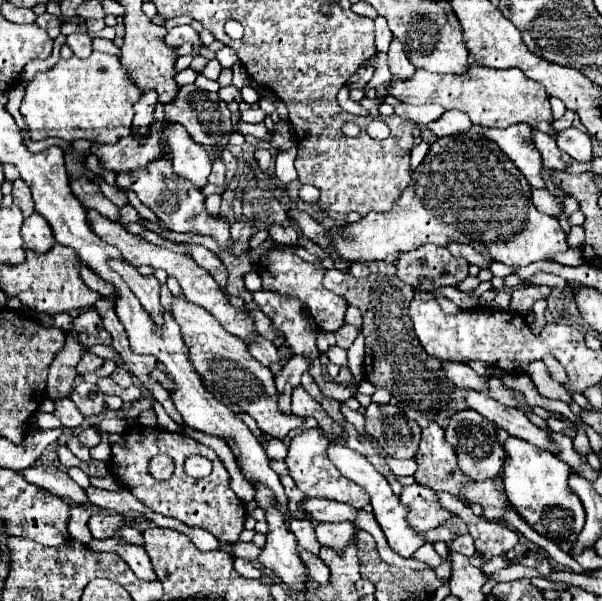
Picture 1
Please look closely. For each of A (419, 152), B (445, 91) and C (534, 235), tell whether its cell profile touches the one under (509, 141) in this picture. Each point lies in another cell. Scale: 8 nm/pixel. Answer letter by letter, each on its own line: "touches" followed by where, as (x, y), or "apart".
A: apart
B: touches (509, 125)
C: touches (507, 156)

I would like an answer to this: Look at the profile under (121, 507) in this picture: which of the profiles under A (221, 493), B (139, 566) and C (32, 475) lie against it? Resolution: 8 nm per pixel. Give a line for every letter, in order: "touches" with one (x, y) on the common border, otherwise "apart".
A: touches (133, 495)
B: apart
C: touches (86, 497)

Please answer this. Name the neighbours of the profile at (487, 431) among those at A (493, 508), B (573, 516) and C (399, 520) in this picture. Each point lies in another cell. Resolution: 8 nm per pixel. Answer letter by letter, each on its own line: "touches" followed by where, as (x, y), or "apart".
A: touches (484, 480)
B: touches (505, 460)
C: apart

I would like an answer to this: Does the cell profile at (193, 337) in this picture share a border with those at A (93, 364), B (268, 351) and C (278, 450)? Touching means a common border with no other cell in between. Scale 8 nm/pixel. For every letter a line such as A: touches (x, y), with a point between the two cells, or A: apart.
A: apart
B: touches (256, 358)
C: touches (279, 438)

